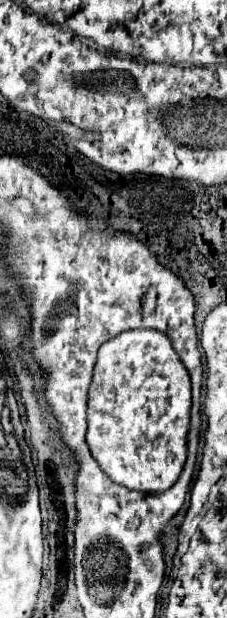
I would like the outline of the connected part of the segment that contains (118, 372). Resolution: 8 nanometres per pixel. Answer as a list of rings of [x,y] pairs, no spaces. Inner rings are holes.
[[[133,329],[101,345],[87,397],[85,441],[111,481],[145,493],[169,489],[185,463],[189,409],[189,373],[163,333]]]

